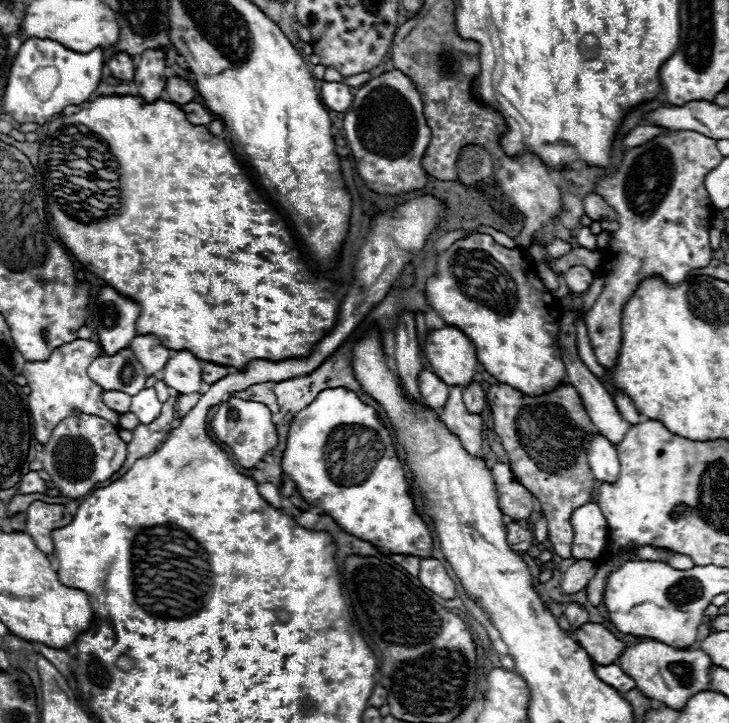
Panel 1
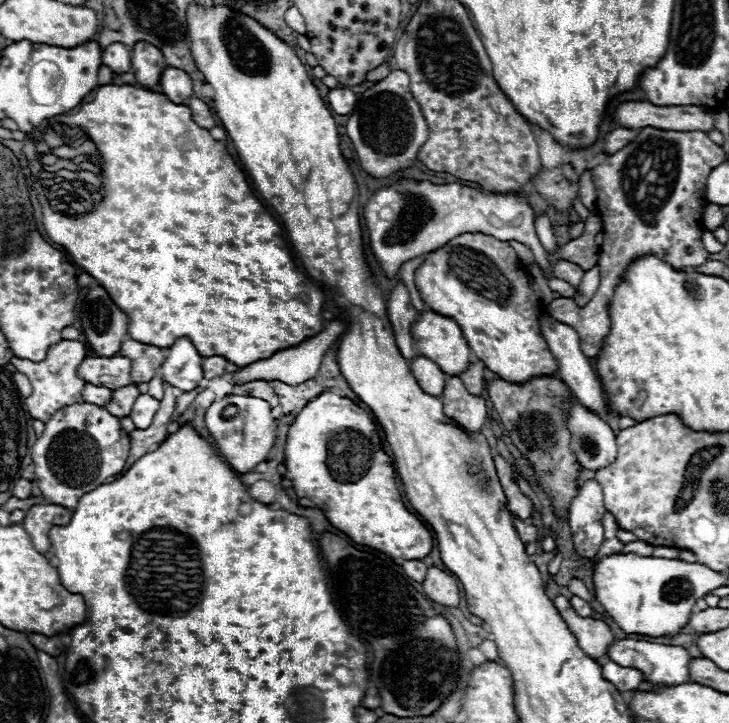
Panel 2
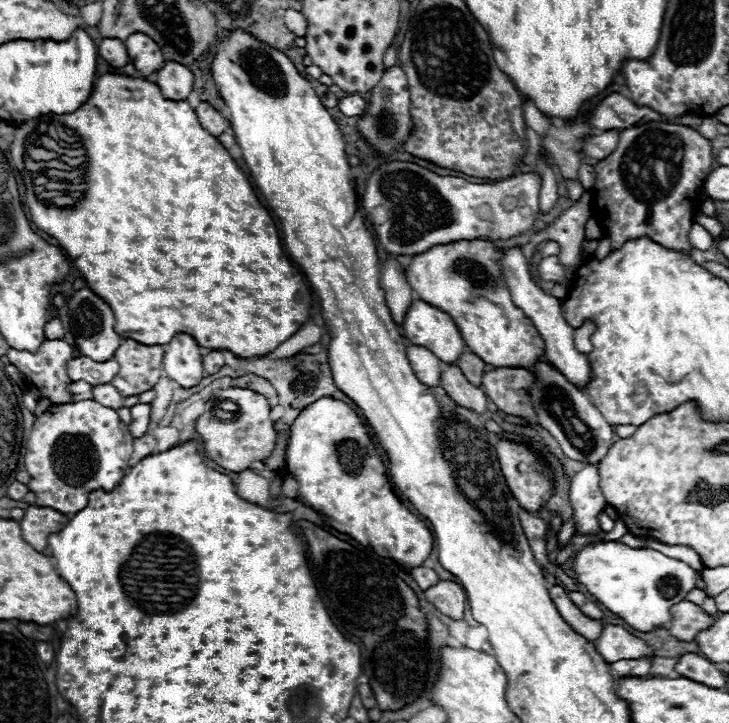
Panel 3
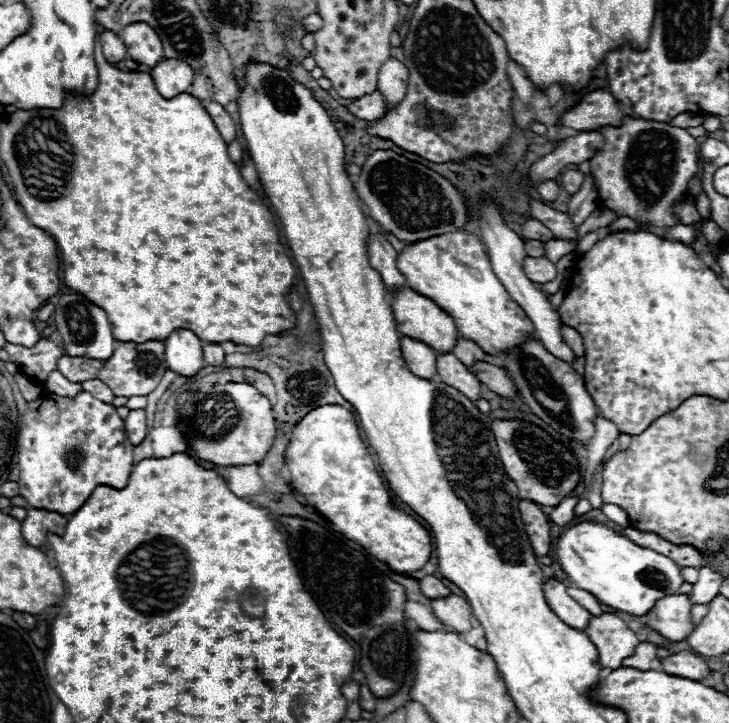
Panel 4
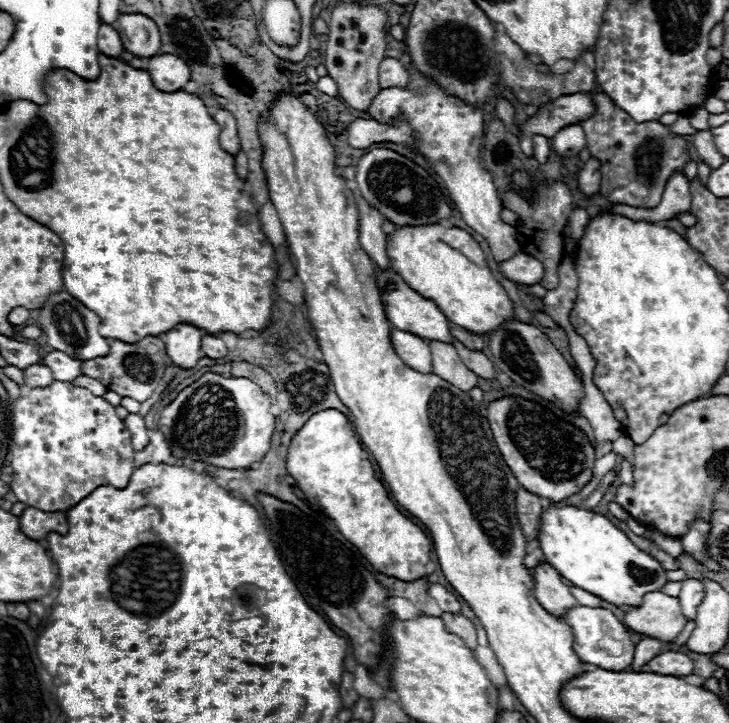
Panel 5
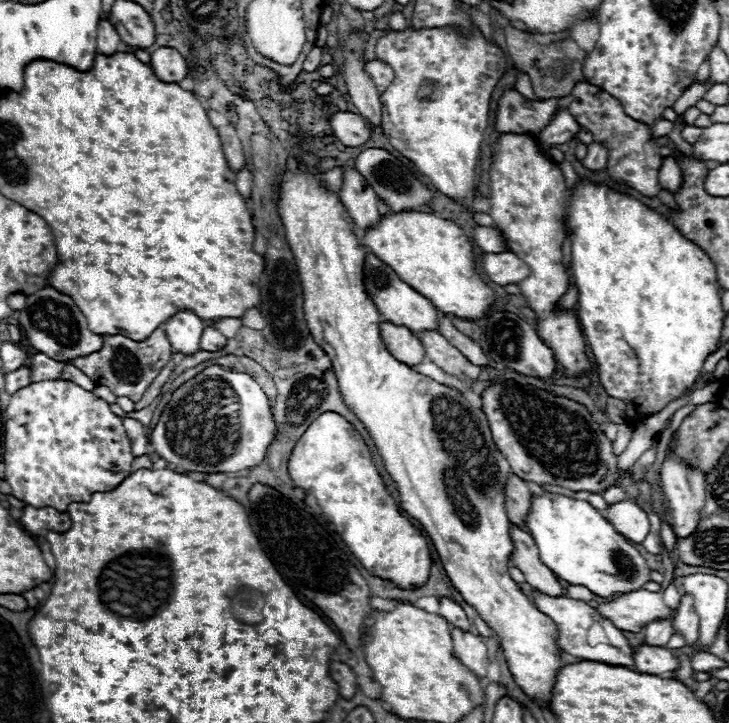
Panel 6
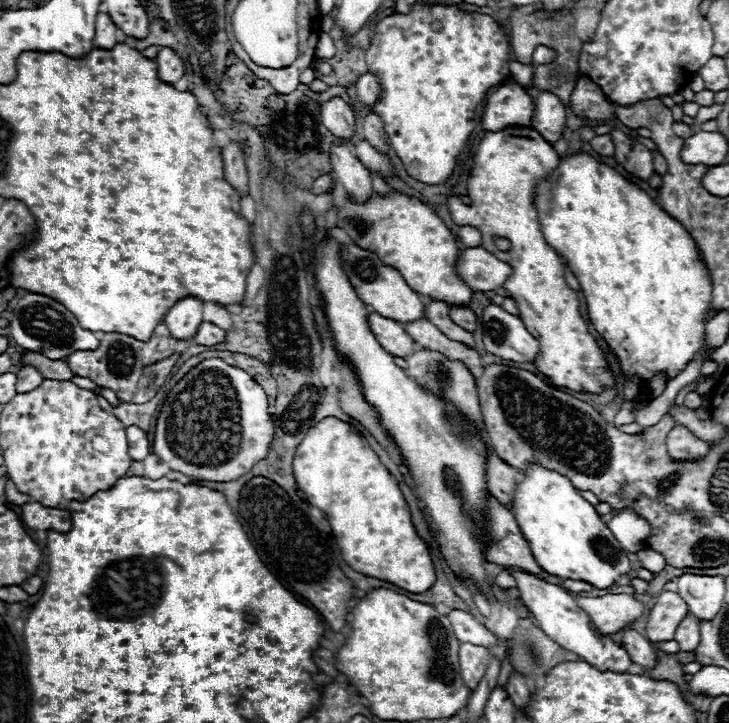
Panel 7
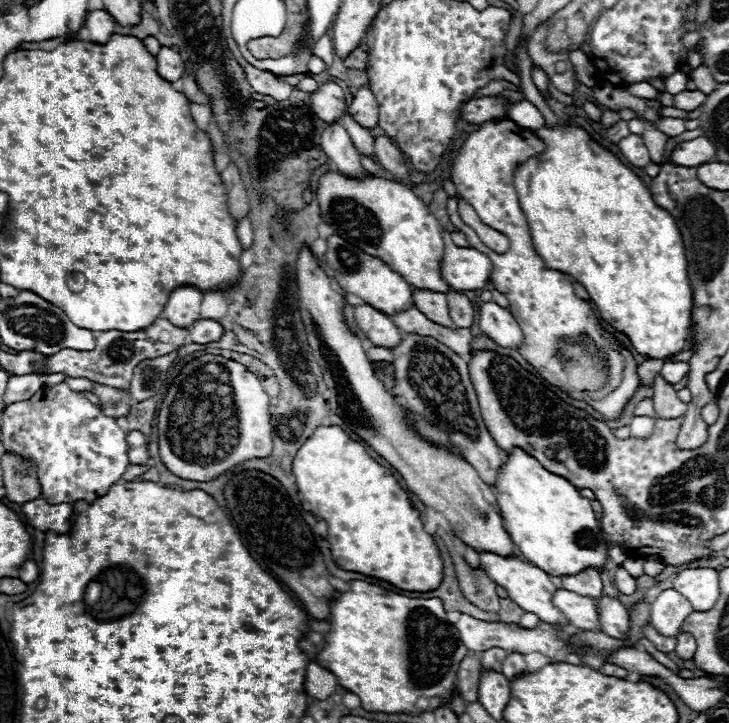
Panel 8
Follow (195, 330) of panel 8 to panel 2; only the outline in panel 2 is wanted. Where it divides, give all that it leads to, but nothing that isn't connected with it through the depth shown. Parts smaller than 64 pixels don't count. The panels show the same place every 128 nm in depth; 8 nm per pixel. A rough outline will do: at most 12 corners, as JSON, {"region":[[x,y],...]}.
{"region":[[226,358],[202,360],[206,380],[222,376]]}

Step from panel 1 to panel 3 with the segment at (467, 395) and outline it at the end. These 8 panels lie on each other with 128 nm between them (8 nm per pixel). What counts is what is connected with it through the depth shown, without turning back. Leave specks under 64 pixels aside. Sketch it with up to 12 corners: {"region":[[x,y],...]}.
{"region":[[470,350],[458,358],[458,368],[470,384],[482,386],[488,368]]}

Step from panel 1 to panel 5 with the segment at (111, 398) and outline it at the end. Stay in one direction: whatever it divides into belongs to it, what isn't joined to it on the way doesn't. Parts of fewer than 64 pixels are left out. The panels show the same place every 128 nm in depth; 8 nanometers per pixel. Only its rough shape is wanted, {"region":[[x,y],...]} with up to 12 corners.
{"region":[[48,366],[26,368],[28,388],[46,388],[54,382]]}

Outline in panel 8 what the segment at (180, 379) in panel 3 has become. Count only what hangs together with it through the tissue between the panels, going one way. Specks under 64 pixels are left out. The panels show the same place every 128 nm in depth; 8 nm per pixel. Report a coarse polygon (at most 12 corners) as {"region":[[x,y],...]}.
{"region":[[180,286],[162,316],[178,328],[200,320],[202,292]]}

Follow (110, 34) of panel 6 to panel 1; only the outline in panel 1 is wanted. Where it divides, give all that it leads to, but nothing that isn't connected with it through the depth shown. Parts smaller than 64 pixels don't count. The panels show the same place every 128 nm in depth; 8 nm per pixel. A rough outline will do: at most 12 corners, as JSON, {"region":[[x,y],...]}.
{"region":[[116,54],[108,62],[112,76],[132,82],[134,60],[128,54]]}

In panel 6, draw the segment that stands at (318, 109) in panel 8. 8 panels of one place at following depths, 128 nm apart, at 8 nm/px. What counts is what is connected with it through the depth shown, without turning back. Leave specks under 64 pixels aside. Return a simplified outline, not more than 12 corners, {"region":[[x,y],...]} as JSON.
{"region":[[352,112],[332,116],[332,132],[358,148],[372,136],[372,126]]}

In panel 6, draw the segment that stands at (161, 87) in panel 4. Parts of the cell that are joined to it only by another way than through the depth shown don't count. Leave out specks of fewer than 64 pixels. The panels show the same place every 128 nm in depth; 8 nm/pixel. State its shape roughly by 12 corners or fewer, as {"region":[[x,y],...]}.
{"region":[[174,48],[150,54],[160,82],[182,82],[188,76],[186,60]]}

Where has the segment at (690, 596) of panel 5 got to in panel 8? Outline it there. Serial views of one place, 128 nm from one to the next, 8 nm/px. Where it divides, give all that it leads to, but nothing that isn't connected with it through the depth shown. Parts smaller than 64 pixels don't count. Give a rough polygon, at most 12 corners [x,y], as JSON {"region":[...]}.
{"region":[[688,632],[676,636],[676,652],[682,660],[692,658],[696,640]]}

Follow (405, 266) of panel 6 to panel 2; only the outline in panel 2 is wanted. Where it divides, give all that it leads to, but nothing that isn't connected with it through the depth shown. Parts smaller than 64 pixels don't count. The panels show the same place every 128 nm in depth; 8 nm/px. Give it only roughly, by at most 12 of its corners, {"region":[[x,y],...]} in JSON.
{"region":[[460,234],[422,300],[512,384],[558,374],[508,242]]}

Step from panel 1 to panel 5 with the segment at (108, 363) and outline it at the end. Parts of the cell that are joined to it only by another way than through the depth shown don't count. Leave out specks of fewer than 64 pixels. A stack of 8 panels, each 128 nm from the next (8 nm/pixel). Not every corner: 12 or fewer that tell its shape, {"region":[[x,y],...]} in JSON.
{"region":[[50,352],[44,364],[60,382],[74,382],[82,362]]}

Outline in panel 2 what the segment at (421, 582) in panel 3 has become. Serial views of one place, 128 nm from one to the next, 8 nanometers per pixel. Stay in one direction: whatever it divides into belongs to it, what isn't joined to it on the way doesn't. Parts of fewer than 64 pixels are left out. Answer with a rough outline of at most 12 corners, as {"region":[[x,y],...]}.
{"region":[[404,560],[402,568],[422,582],[428,566],[422,560]]}

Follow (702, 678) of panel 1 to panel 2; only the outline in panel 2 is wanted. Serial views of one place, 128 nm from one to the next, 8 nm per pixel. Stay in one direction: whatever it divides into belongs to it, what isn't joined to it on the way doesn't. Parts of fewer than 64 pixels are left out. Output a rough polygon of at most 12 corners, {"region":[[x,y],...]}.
{"region":[[616,640],[608,658],[654,686],[692,682],[682,646]]}

